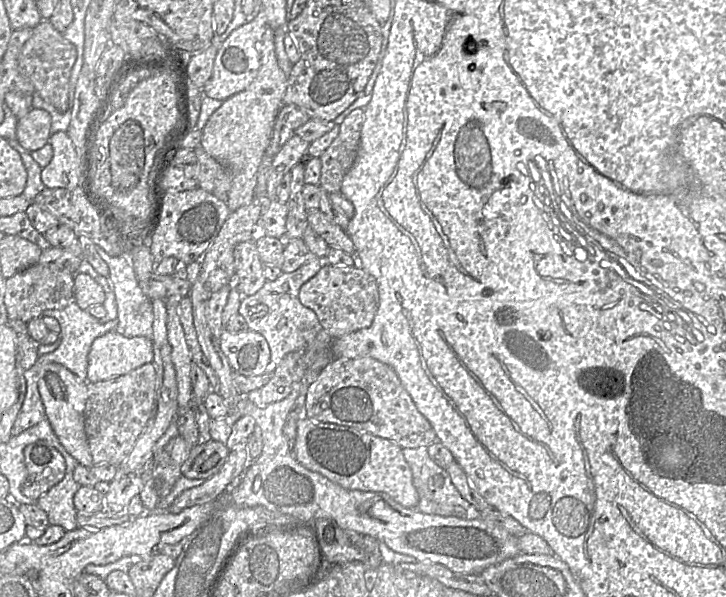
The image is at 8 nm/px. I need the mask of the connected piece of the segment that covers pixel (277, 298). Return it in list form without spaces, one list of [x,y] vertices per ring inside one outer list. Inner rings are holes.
[[[309,252],[305,262],[294,272],[282,274],[274,281],[266,281],[264,286],[251,296],[243,296],[238,314],[247,322],[249,330],[261,334],[269,344],[271,362],[278,365],[290,352],[305,346],[303,329],[314,328],[319,332],[322,327],[314,311],[305,307],[299,300],[301,286],[317,274],[325,261]]]

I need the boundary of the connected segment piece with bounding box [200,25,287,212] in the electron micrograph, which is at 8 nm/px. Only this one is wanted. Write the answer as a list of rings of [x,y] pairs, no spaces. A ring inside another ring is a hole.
[[[267,25],[262,37],[261,66],[256,78],[245,90],[223,101],[222,105],[209,117],[202,130],[200,146],[218,162],[227,165],[233,173],[232,185],[226,203],[231,212],[253,202],[256,186],[255,175],[270,142],[278,111],[283,106],[286,88],[287,76],[280,68],[275,53],[274,31]]]

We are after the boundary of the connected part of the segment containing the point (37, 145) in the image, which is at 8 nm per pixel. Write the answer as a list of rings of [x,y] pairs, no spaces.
[[[32,108],[17,120],[16,139],[28,152],[41,149],[51,136],[51,116],[43,109]]]

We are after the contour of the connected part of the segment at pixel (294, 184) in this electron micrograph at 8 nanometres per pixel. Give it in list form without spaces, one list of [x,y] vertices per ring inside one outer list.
[[[299,162],[290,170],[290,194],[286,202],[287,218],[286,232],[284,240],[303,238],[303,234],[308,226],[307,214],[302,195],[304,182],[304,165],[305,162]]]

